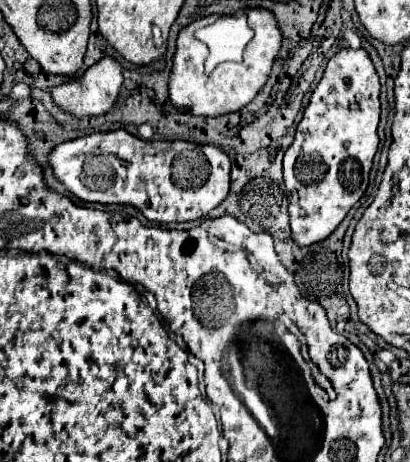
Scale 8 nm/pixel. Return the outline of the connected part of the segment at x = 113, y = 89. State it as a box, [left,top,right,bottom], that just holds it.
[51,56,123,118]

